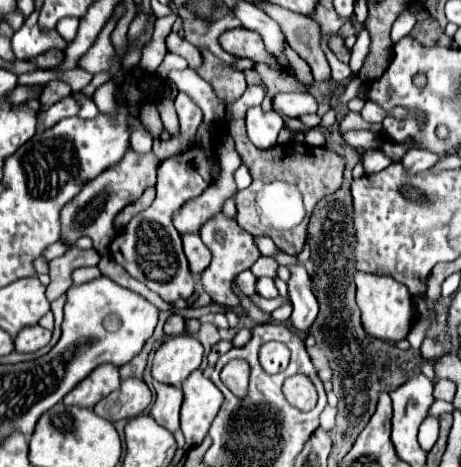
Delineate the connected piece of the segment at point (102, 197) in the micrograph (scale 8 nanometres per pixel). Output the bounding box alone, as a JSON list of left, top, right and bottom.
[60,149,158,255]

